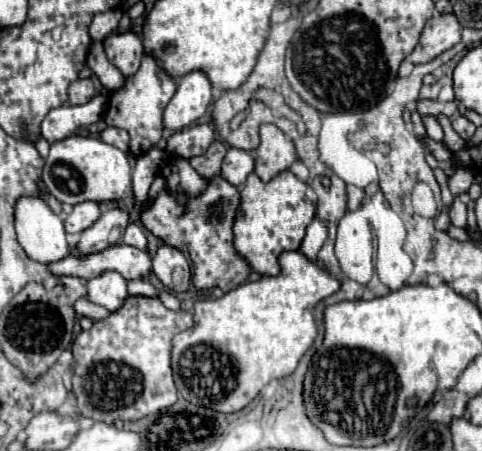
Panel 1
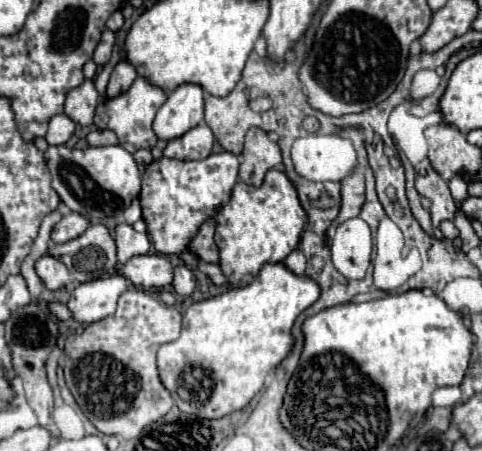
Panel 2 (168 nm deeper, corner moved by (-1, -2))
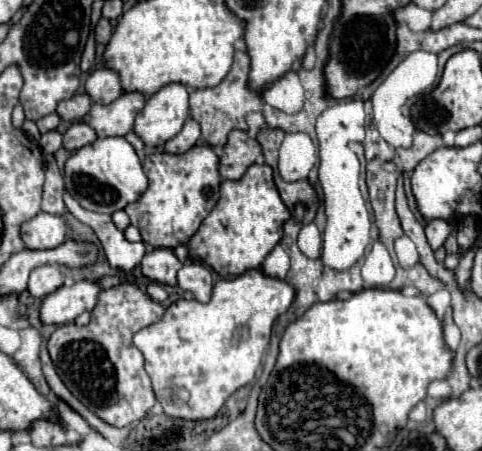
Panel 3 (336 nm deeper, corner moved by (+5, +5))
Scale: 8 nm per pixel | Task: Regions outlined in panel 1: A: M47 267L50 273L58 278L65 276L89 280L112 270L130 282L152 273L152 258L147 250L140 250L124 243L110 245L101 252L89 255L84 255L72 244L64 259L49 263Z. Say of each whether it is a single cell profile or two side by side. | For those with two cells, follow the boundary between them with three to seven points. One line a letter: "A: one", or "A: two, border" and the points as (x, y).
A: one

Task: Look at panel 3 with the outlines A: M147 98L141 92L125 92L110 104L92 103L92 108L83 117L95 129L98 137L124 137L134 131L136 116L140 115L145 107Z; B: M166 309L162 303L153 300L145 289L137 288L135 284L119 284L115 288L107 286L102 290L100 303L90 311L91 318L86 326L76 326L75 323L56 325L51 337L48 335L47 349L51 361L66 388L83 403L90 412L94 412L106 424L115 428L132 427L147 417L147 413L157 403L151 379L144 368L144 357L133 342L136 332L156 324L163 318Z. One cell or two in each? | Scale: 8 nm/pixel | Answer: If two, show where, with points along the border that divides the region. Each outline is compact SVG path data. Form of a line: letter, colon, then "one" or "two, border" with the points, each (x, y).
A: one
B: one

